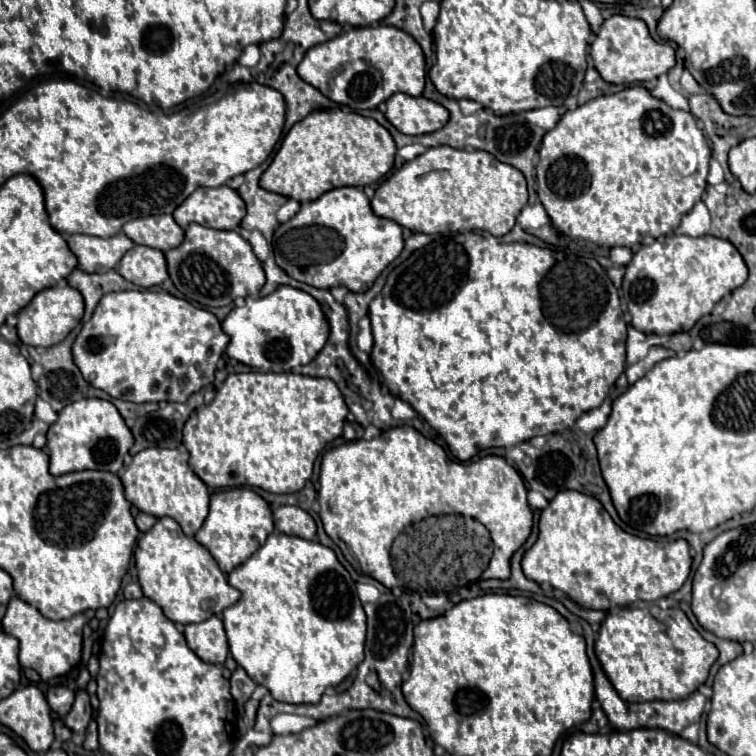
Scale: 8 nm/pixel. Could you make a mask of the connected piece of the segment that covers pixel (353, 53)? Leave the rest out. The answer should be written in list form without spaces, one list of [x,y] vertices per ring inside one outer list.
[[[376,25],[350,29],[318,47],[310,47],[298,65],[298,75],[328,99],[348,105],[354,111],[364,111],[376,109],[398,91],[414,97],[422,95],[426,63],[422,49],[410,35],[406,35],[406,31],[398,31],[390,25]]]

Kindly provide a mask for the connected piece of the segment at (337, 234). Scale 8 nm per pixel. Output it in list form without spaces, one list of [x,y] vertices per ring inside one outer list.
[[[340,187],[324,193],[316,201],[302,203],[300,211],[274,231],[272,245],[274,245],[276,263],[296,281],[308,283],[318,289],[344,285],[354,293],[364,293],[372,287],[374,279],[400,255],[404,239],[402,239],[402,227],[398,223],[372,213],[370,199],[364,195],[360,187]]]

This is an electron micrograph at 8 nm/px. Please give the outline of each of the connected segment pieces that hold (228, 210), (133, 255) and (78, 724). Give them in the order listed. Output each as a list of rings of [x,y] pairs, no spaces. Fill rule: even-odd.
[[[222,185],[222,187],[198,187],[182,205],[172,213],[174,221],[186,229],[190,223],[198,223],[210,229],[238,229],[242,217],[246,215],[246,205],[242,197]]]
[[[136,245],[132,247],[118,263],[118,273],[138,285],[138,287],[154,287],[168,279],[164,253],[152,247]]]
[[[86,691],[76,693],[76,701],[72,705],[72,711],[64,717],[64,723],[74,735],[84,735],[88,723],[92,719],[92,707],[90,707],[90,697]]]

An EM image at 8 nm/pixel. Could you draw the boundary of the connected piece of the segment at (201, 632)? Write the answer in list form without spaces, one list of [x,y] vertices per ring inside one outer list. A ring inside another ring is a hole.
[[[210,617],[202,623],[186,625],[184,637],[188,647],[206,663],[222,665],[228,655],[228,641],[220,617]]]

